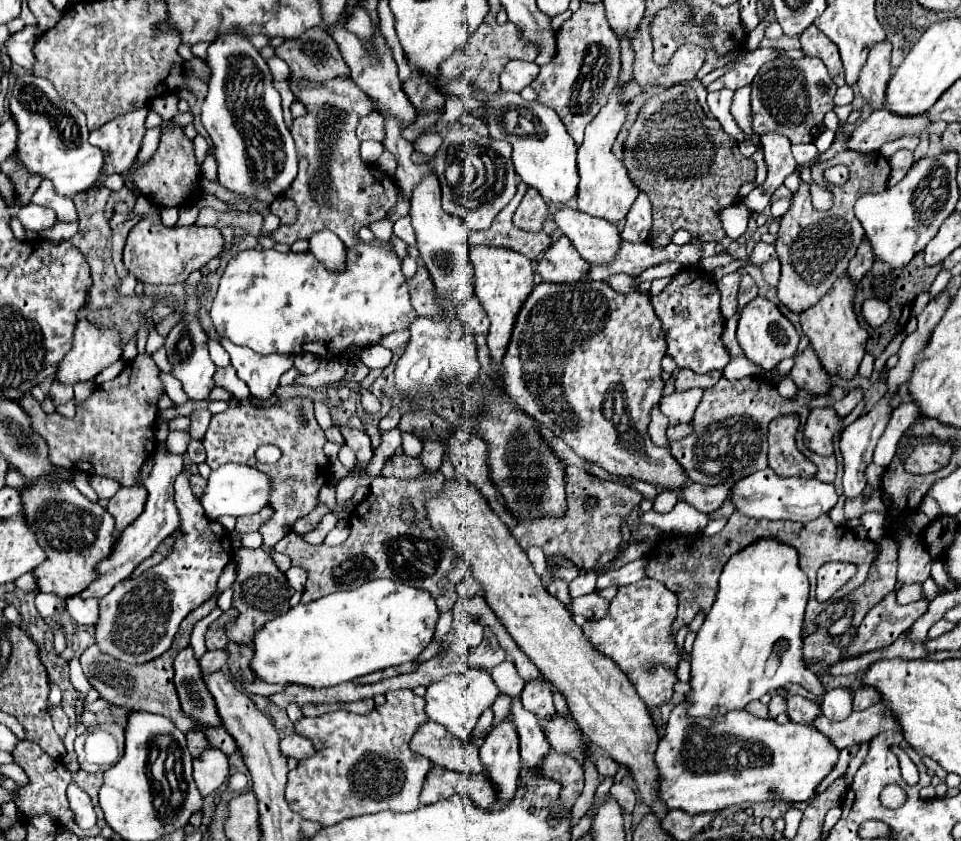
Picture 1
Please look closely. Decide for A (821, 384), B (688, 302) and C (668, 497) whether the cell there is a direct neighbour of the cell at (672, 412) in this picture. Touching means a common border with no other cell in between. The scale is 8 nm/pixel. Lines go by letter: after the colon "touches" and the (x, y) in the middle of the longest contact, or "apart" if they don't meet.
A: apart
B: apart
C: apart

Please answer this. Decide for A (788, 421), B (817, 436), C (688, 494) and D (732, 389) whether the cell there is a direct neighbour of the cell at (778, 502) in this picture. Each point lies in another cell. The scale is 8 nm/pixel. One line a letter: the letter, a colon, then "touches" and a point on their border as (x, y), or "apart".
A: touches (788, 476)
B: apart
C: touches (729, 493)
D: touches (750, 474)

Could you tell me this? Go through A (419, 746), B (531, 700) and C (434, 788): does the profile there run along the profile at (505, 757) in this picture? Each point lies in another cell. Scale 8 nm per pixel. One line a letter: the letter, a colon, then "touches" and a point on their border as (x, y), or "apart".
A: touches (480, 758)
B: apart
C: touches (493, 784)

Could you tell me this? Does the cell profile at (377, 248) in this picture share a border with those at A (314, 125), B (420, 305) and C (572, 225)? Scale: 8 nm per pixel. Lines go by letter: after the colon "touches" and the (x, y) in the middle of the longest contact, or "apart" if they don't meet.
A: touches (355, 245)
B: touches (410, 298)
C: apart

